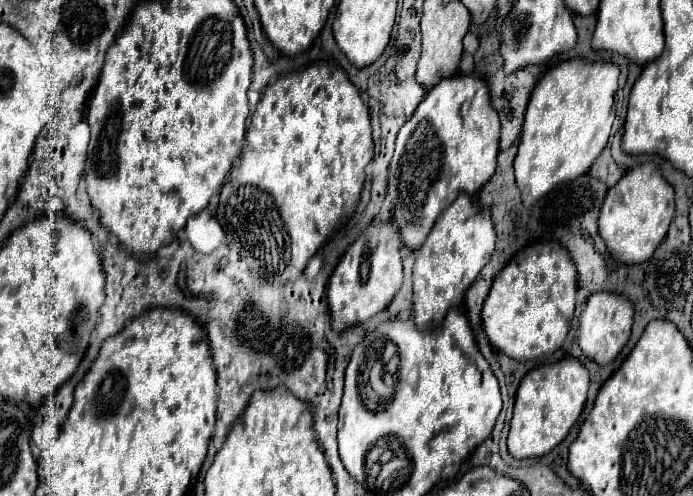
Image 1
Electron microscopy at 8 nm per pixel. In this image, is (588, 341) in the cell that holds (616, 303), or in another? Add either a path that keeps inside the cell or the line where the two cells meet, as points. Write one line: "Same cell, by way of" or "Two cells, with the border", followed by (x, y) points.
Same cell, by way of (610, 312), (597, 335)

